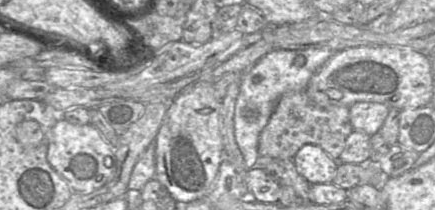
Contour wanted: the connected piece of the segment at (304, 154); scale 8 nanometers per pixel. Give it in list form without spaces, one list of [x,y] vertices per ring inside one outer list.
[[[314,144],[303,145],[293,157],[293,162],[298,173],[311,185],[332,183],[340,163]]]

